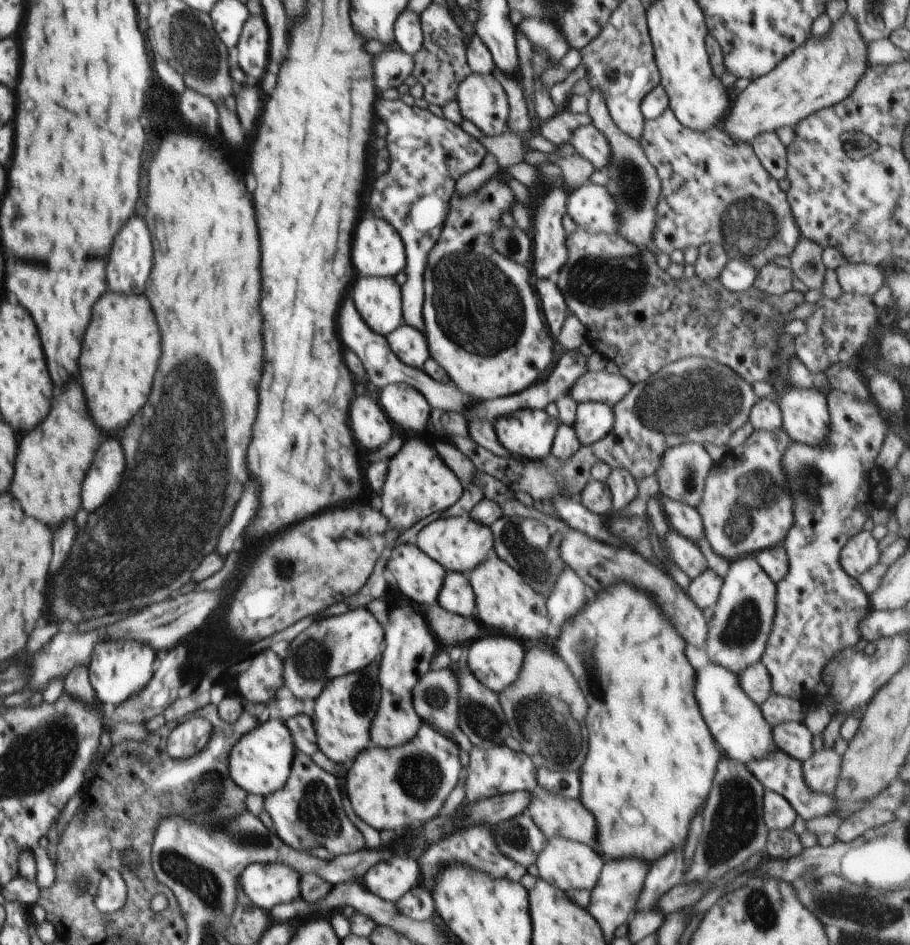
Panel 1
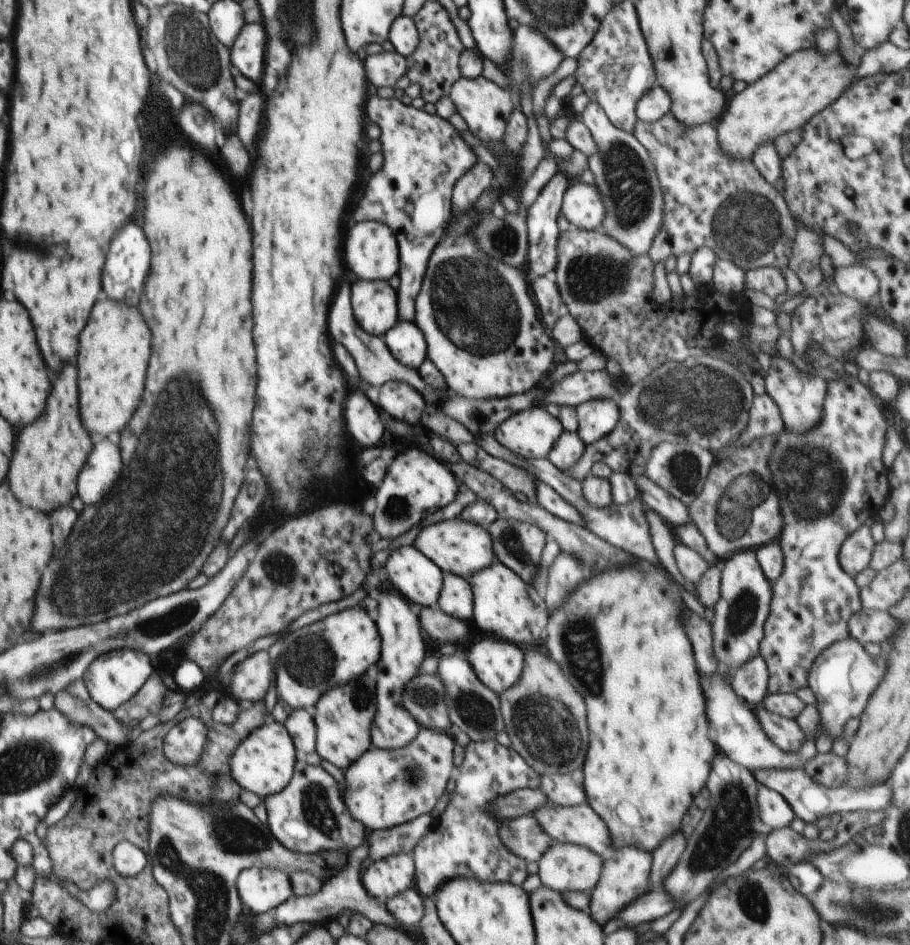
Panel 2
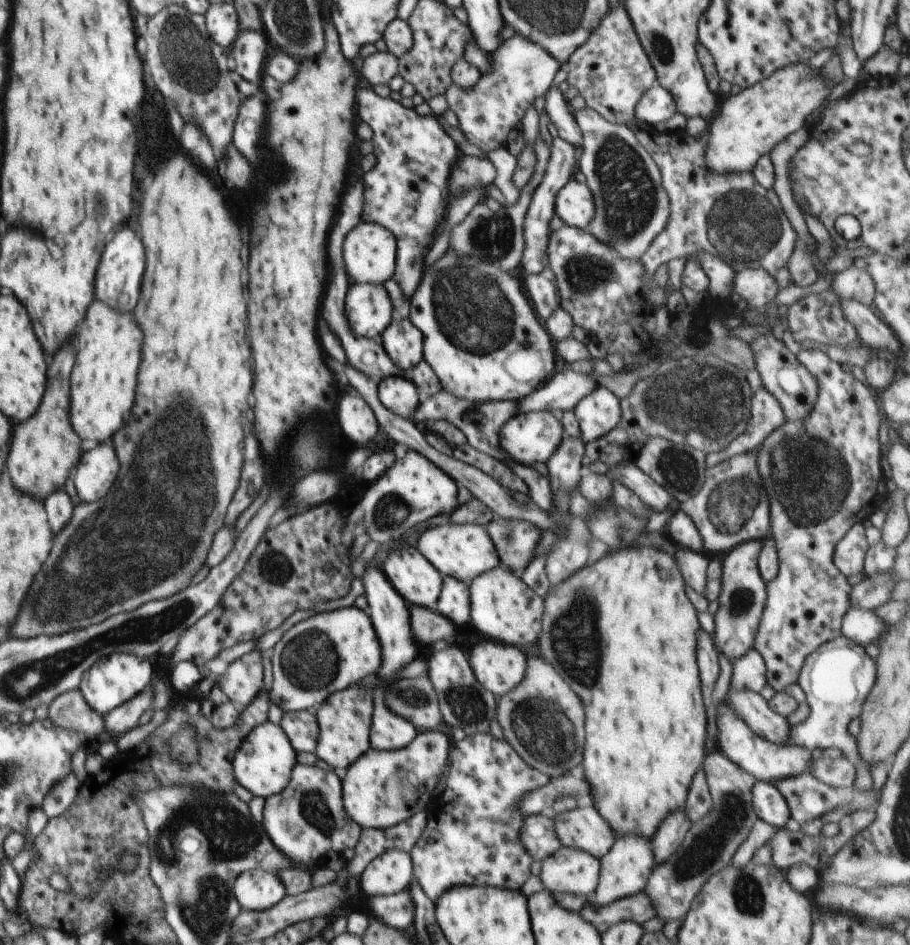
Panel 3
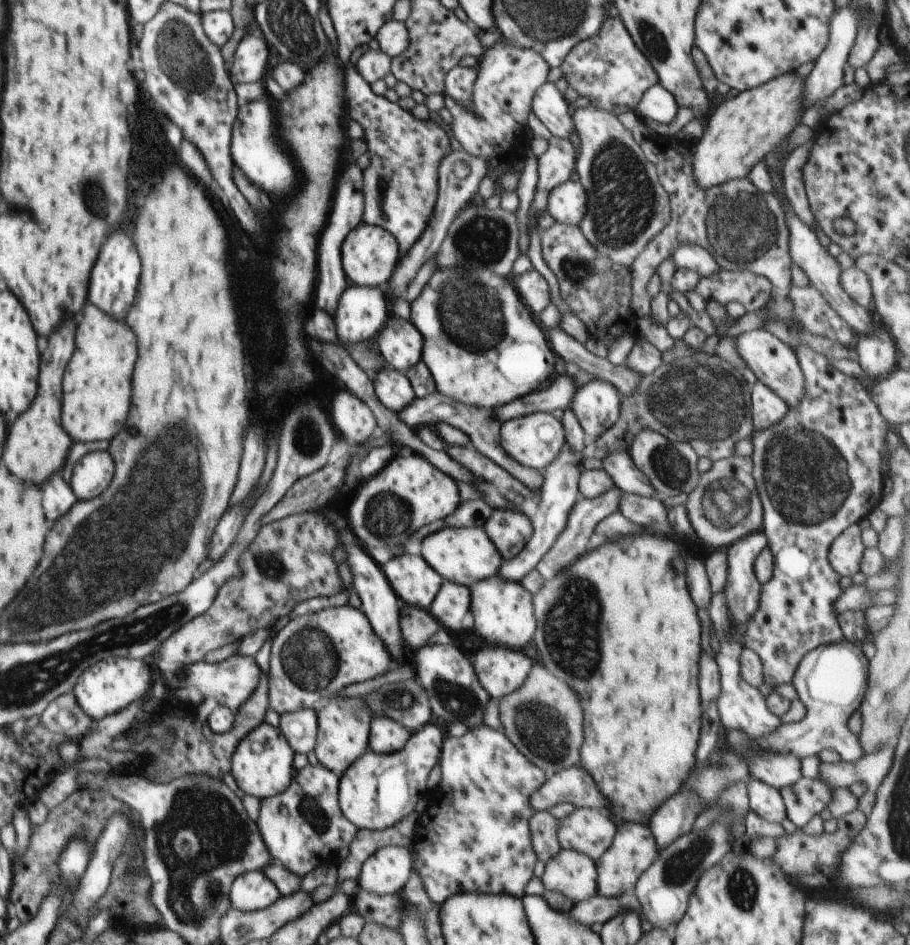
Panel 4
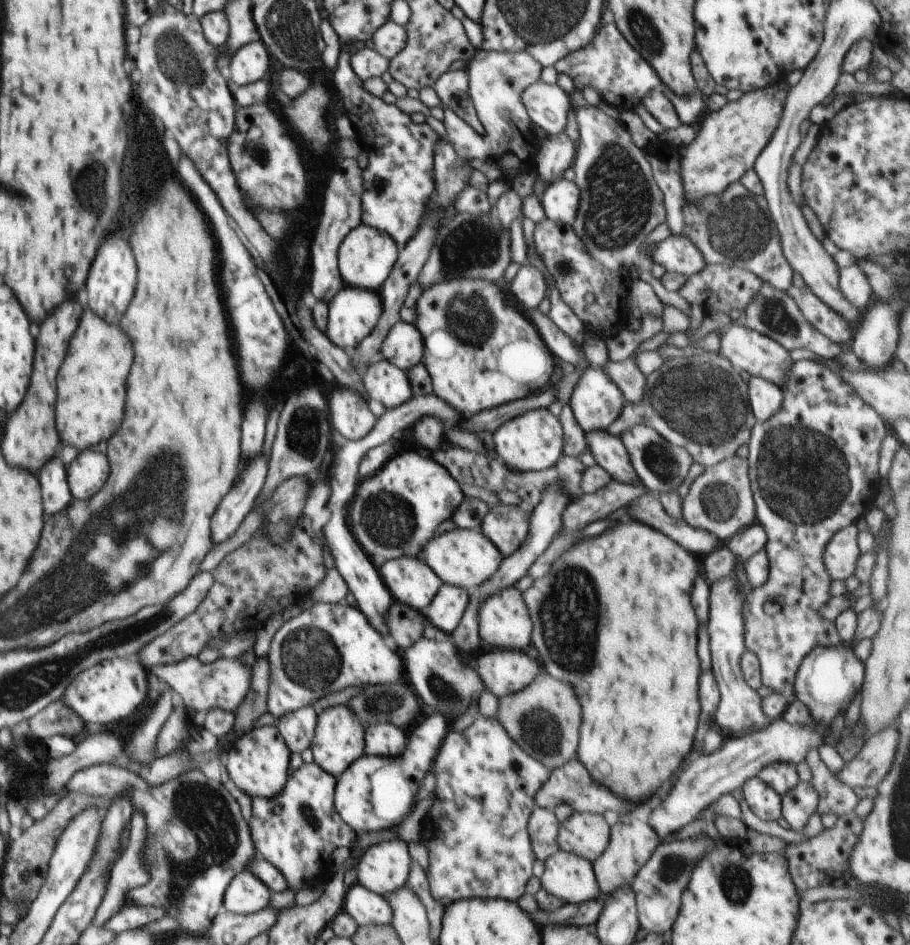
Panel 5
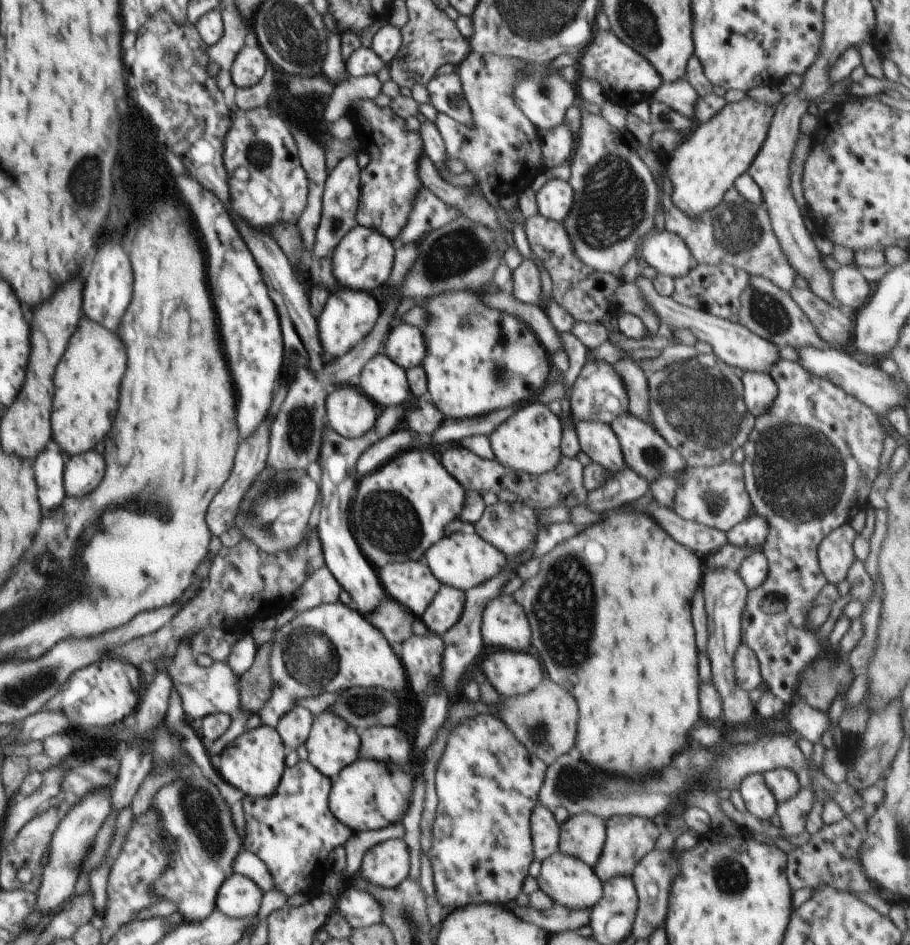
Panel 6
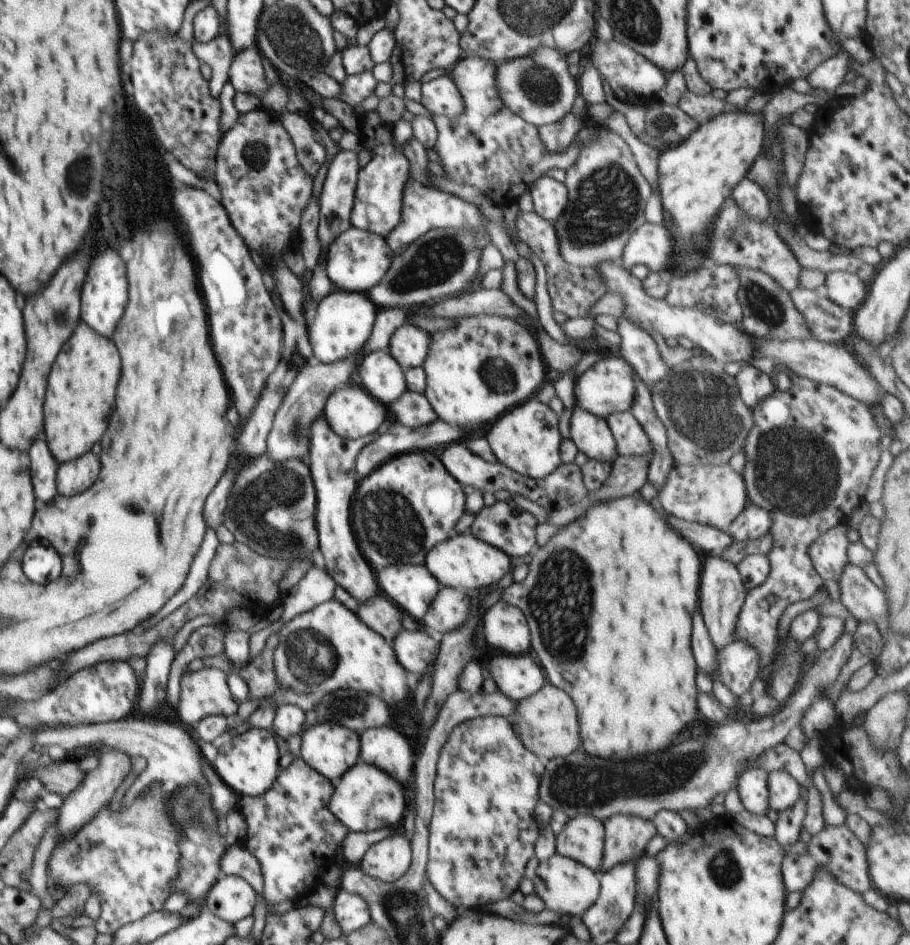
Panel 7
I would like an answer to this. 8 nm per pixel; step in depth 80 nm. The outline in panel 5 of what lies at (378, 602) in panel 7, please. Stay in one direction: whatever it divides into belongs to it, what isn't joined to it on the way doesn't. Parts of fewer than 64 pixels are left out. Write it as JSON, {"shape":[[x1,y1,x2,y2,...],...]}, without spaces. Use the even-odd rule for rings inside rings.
{"shape":[[394,601,387,614,389,634,400,648,408,648,423,637,425,615,407,604]]}

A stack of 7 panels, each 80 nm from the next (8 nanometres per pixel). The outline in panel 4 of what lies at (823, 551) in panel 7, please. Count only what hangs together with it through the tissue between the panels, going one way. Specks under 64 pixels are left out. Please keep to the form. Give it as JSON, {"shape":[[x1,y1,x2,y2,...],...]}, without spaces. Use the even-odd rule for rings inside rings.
{"shape":[[854,523,841,532,831,544,828,560,841,577,852,577,861,570,861,560,865,549,860,526]]}

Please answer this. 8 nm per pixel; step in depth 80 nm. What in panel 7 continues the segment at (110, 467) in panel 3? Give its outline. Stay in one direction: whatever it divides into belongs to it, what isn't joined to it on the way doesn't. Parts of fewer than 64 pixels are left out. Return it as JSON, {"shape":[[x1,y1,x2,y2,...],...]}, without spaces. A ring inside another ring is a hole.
{"shape":[[92,452,66,462,58,470,58,492,62,496,74,496,88,490,100,474,100,460]]}

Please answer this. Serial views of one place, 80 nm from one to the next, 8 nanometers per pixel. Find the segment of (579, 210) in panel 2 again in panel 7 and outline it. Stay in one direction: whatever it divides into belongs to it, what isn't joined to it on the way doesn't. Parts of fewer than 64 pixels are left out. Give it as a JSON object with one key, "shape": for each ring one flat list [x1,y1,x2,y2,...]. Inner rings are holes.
{"shape":[[539,178,531,186,534,210,547,221,555,223,569,201,569,190,554,178]]}

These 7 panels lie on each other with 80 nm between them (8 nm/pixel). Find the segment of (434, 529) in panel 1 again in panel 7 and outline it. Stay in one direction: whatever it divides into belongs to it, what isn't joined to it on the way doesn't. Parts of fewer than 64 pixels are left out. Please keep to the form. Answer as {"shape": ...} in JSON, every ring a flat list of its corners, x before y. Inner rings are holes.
{"shape":[[471,532,456,534,447,538,444,542,438,543,428,554,424,565,439,582,445,587,452,587,456,590,467,592,476,590,490,584,496,584,506,574,510,575,514,564,505,552,499,548,476,538]]}

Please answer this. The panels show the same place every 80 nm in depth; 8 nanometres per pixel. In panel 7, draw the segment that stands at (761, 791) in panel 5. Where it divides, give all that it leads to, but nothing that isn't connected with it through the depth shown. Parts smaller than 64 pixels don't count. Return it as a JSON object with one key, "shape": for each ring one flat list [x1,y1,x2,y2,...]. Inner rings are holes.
{"shape":[[746,769,738,778,737,790,746,810,754,815,766,815,770,809,768,775,764,769]]}

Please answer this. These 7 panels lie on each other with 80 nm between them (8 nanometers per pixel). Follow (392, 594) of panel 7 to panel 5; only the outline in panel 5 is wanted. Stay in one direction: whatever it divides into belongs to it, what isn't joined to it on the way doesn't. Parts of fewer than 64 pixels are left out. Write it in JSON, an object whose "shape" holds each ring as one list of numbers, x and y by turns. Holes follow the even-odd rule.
{"shape":[[406,555,389,561,382,561,378,564,378,568,394,600,415,608,423,615,426,614,426,607,430,606,430,602,436,596,438,589,443,585,438,575,419,556]]}

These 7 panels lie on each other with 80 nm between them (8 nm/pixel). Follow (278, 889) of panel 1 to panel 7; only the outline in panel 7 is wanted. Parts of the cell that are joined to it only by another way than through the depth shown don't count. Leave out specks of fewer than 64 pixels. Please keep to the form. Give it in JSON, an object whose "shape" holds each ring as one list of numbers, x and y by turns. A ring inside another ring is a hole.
{"shape":[[221,875,209,890,204,908,222,920,234,924,253,914,257,896,254,887,250,886,245,878]]}

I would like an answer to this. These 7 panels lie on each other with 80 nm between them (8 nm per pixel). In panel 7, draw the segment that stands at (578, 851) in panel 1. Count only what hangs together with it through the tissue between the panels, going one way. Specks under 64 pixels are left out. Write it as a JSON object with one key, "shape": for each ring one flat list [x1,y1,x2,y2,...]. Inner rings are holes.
{"shape":[[557,852,548,860,540,861,533,878,535,893,538,893,548,909,561,915,582,916,599,897,601,891,600,875,591,868,576,862,573,858]]}

